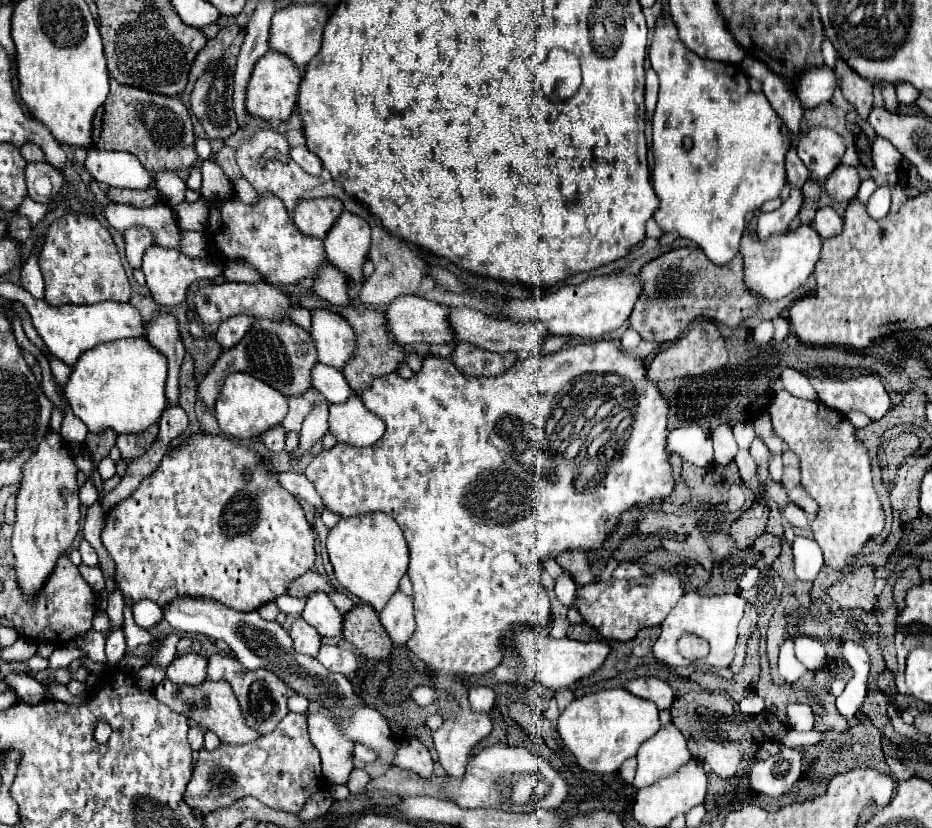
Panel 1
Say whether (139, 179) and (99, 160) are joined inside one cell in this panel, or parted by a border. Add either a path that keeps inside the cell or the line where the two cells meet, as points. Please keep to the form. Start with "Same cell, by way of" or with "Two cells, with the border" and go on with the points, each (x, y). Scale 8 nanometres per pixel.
Same cell, by way of (119, 168)

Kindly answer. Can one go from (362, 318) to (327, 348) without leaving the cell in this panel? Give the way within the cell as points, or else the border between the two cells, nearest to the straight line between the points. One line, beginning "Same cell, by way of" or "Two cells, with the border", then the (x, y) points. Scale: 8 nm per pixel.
Two cells, with the border (311, 312), (320, 309), (332, 310), (334, 313), (344, 317), (356, 330), (357, 347), (355, 356), (348, 361), (344, 370), (342, 370)

